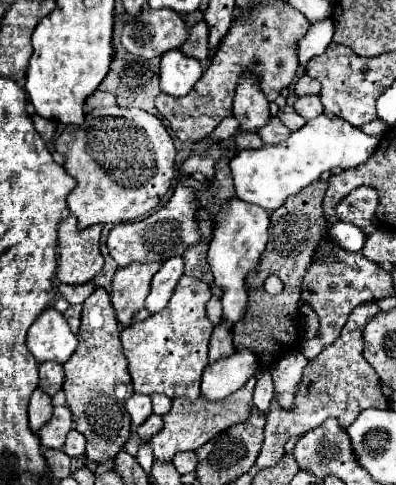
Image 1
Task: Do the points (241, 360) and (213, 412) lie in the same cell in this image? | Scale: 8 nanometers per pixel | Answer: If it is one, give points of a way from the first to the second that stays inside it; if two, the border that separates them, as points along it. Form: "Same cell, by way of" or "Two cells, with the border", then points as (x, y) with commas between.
Two cells, with the border (200, 396), (208, 402), (221, 402), (221, 399), (228, 398), (229, 395), (237, 392), (238, 388), (244, 387), (250, 378), (256, 376)

